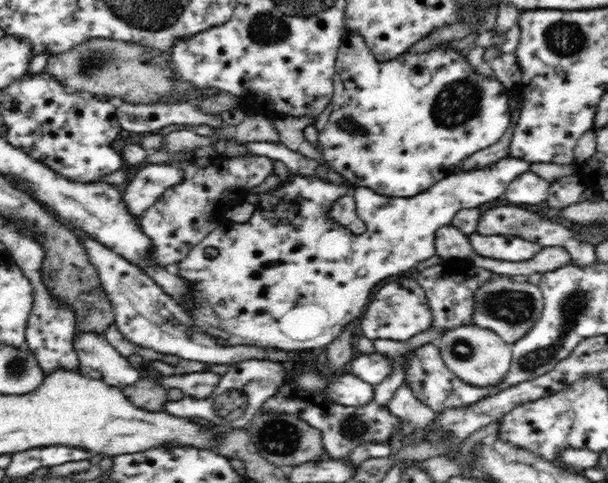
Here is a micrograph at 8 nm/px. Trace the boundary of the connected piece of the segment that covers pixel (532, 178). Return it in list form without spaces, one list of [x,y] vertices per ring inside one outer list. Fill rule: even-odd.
[[[526,172],[510,182],[504,196],[510,204],[540,204],[548,198],[548,186],[550,183],[544,182],[540,176]]]

